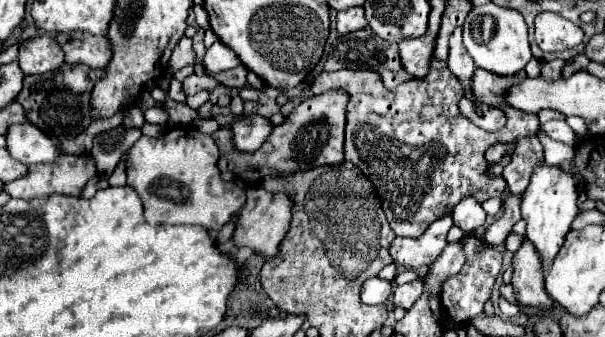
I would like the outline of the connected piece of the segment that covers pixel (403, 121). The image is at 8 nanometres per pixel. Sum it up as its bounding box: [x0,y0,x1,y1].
[311,70,539,238]

